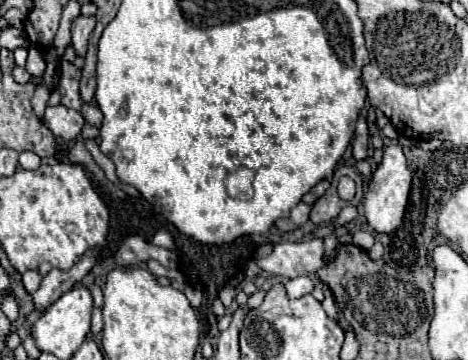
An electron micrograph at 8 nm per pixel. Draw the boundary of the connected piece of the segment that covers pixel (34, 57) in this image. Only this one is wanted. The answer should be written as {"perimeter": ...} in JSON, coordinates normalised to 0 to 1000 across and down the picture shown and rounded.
{"perimeter":[[[60,133],[60,161],[53,192],[68,211],[90,211],[94,206],[94,161],[79,133]]]}

